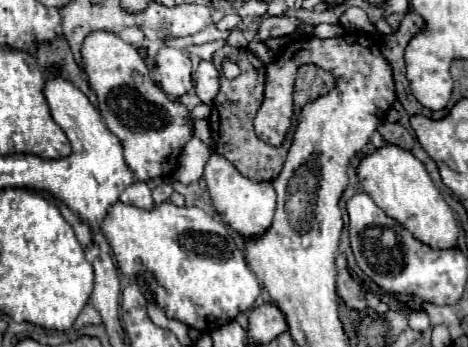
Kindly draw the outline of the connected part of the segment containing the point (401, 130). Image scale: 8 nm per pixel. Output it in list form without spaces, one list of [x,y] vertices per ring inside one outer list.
[[[382,122],[378,126],[378,132],[382,134],[382,138],[390,144],[398,144],[398,146],[404,146],[404,148],[412,148],[414,146],[414,138],[412,134],[402,126],[402,124],[392,124],[392,122]]]

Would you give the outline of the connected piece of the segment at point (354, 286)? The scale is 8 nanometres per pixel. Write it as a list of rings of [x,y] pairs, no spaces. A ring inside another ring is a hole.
[[[338,254],[336,256],[336,270],[338,270],[338,296],[344,300],[344,304],[348,308],[356,308],[360,312],[366,312],[366,298],[364,292],[360,288],[360,284],[350,276],[348,272],[348,264],[346,264],[346,256]]]

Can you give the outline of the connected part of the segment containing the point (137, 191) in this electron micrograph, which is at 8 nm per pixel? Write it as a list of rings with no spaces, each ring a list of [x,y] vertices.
[[[132,182],[132,186],[128,186],[122,194],[120,200],[124,204],[134,204],[138,208],[152,208],[154,200],[152,200],[152,192],[144,182]]]

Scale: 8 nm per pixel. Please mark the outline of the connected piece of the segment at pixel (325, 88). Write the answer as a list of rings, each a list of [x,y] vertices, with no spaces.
[[[304,64],[298,68],[294,84],[296,84],[294,86],[294,110],[296,110],[296,122],[298,122],[300,108],[312,98],[328,94],[334,88],[334,78],[330,72],[314,64]]]

